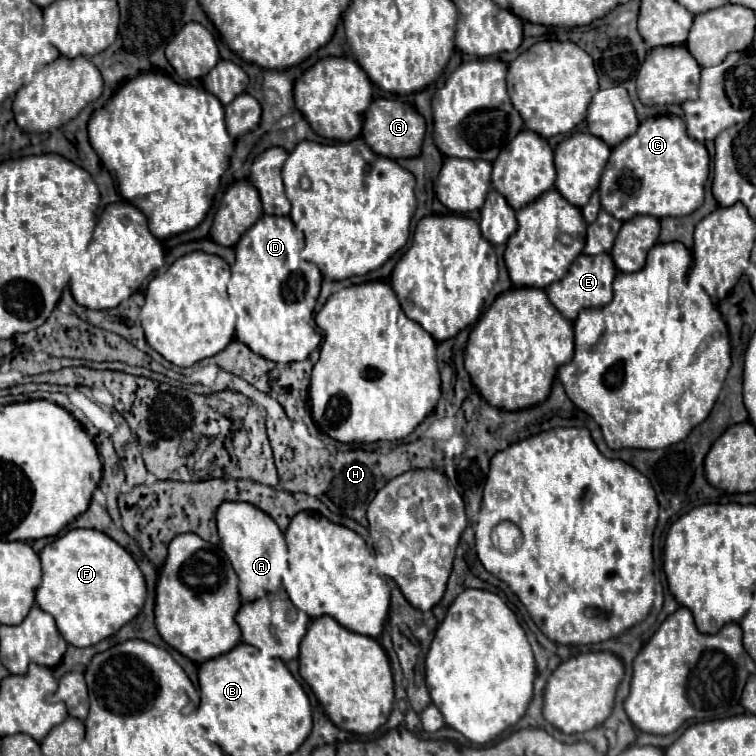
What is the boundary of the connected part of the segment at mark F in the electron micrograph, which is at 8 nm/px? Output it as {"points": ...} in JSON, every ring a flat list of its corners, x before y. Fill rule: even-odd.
{"points":[[75,528,39,554,43,582,37,588,35,602,55,618,55,624,67,644,77,648,93,646,121,626,131,622,145,604,145,578,131,554,97,530]]}

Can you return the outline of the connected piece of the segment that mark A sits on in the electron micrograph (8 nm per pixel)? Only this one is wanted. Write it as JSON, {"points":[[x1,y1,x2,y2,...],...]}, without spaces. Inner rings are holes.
{"points":[[223,502,217,510,217,526,219,526,219,538,221,538,221,548,227,554,227,558,231,560,233,570,239,576,239,594,243,602,253,602,263,598,269,592,277,592,280,588,285,590,283,578,287,576,289,570,289,548,287,548,287,540,285,533,277,528,277,524,261,510,257,510,255,506,247,504,247,502]]}

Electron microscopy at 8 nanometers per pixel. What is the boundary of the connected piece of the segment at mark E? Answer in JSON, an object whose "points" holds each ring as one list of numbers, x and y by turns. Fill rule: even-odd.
{"points":[[599,254,599,256,577,256,577,260,573,262,573,266,569,268,567,276,557,282,557,284,551,284,545,292,549,296,549,300,555,304,555,308,567,318,567,320,577,320,577,314,585,308,601,308,605,304,609,304,609,300,613,298,613,290,611,290,611,284,613,284,613,278,615,278,617,270,615,270,615,264,611,260,609,254]]}

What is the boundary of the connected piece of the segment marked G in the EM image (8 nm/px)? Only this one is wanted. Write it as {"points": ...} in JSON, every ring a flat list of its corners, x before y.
{"points":[[379,98,365,112,363,138,371,146,371,150,377,152,379,156,385,156,385,158,391,158,391,160,419,156,423,134,425,134,423,116,411,104,407,104,403,100]]}

